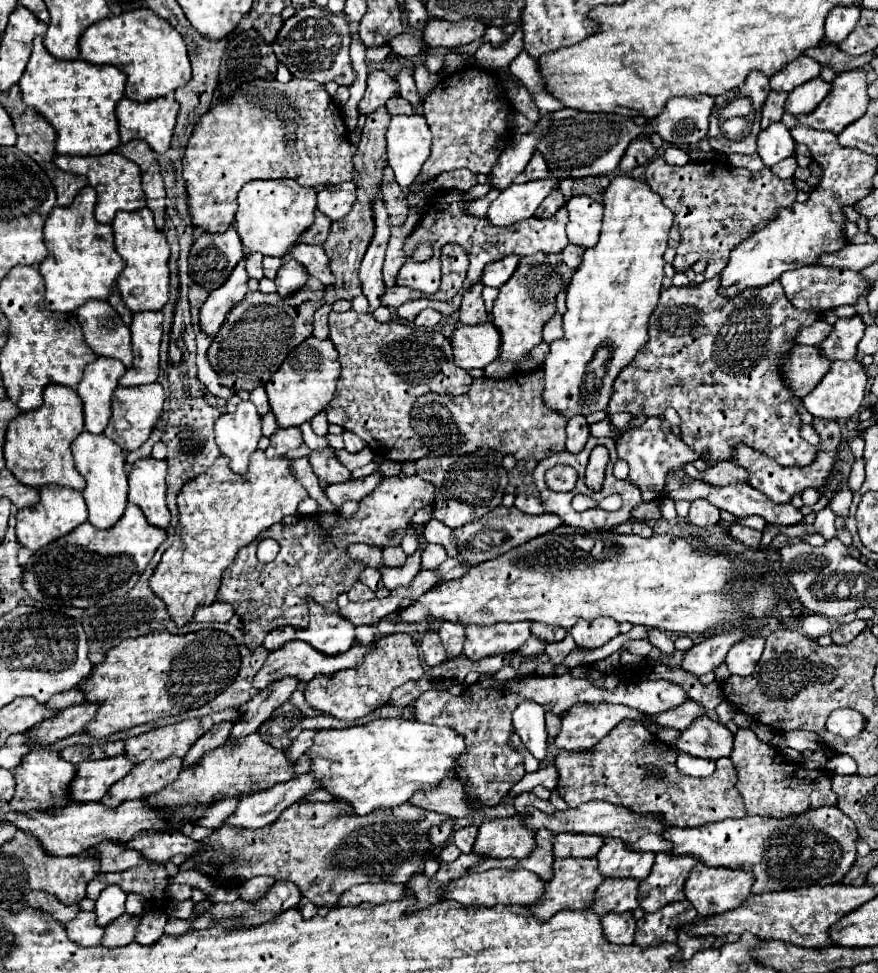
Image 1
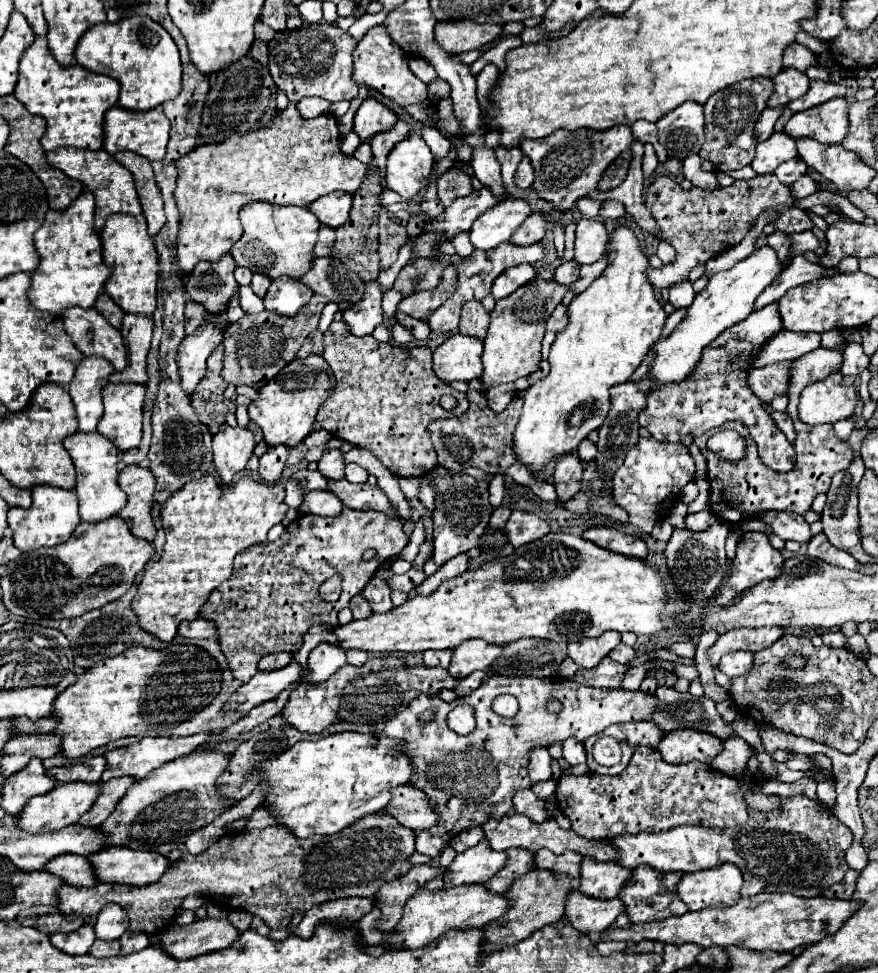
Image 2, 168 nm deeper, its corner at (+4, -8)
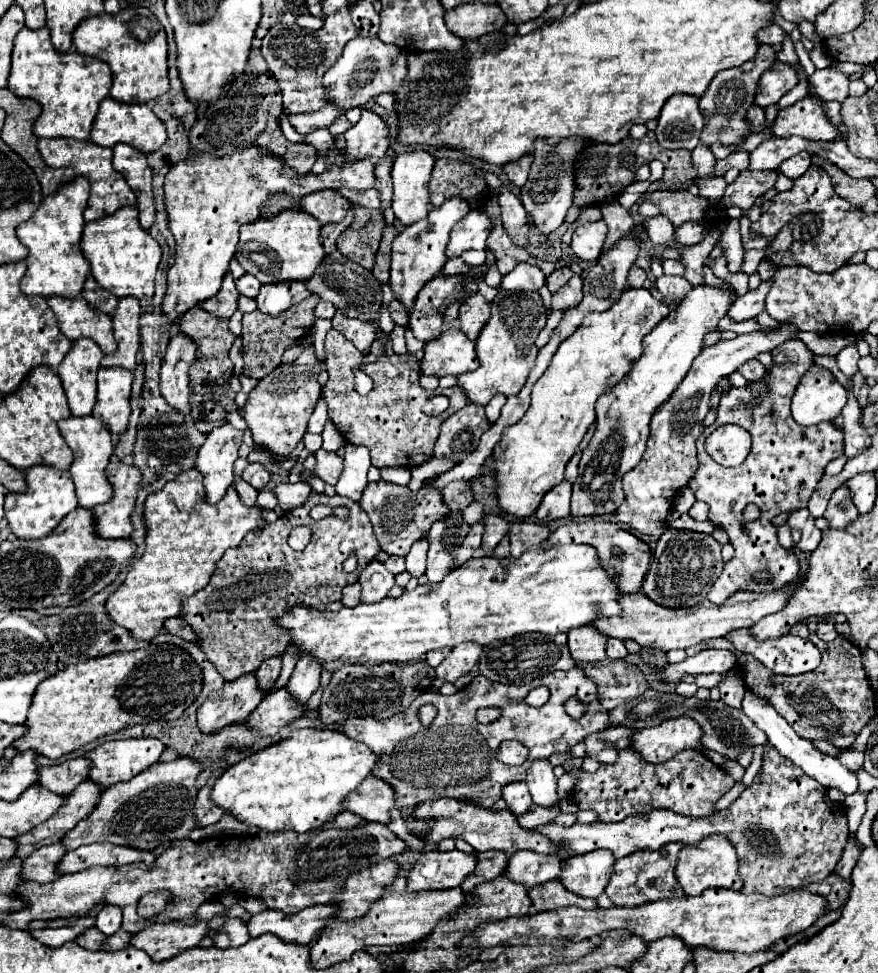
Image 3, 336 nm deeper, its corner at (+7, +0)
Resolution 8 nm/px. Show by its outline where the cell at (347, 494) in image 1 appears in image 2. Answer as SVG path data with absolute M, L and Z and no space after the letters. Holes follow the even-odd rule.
M311 490L303 494L303 502L299 506L299 514L317 514L317 516L339 516L341 500L327 490Z

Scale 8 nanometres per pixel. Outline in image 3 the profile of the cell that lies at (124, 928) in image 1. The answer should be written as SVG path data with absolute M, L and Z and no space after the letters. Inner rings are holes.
M94 926L76 938L76 942L78 942L82 948L86 948L86 950L100 950L102 944L104 944L104 940L106 940L106 936L102 936L102 934L98 932L98 928L94 928Z

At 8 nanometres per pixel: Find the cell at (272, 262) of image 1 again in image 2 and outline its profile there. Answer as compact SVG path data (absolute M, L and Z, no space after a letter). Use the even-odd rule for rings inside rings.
M253 274L253 280L251 280L251 288L253 288L253 292L255 292L259 298L263 298L263 296L265 296L265 292L267 292L269 284L271 284L271 280L269 280L267 276L261 276L261 274Z

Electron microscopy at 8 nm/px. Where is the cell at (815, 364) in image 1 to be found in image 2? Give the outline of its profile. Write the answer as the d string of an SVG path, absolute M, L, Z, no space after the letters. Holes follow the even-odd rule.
M779 362L779 364L755 368L749 372L747 382L749 382L749 388L757 394L757 398L771 402L775 394L787 394L789 364L791 362Z

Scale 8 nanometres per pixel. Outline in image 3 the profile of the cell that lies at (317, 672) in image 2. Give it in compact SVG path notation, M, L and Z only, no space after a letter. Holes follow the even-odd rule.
M302 656L294 668L290 682L286 684L288 692L302 704L306 704L320 684L320 672L322 668L318 668L316 660L310 660L310 656Z

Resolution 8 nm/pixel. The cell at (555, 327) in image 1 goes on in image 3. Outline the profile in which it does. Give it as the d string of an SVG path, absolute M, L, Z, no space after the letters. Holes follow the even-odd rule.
M574 276L566 286L562 286L552 296L552 310L568 310L578 306L582 300L582 278Z

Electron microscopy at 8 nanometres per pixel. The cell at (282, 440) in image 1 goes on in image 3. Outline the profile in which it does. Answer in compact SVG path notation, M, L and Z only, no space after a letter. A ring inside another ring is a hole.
M254 462L254 464L248 464L248 466L246 466L246 470L242 472L242 478L244 478L248 484L252 484L256 490L260 490L260 488L264 488L264 486L270 482L272 472L268 472L268 470L264 468L264 464Z

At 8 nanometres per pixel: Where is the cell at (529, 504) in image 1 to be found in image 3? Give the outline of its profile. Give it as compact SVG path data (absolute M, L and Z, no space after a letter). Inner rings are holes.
M514 520L510 524L510 554L518 558L528 546L540 544L550 536L548 526L538 524L538 522L528 522L528 520Z

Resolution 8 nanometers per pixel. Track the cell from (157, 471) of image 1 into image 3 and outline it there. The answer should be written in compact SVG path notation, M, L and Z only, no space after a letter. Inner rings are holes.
M112 462L106 468L106 476L114 486L114 498L92 510L98 524L98 534L106 538L128 538L134 530L132 512L142 474L132 464Z

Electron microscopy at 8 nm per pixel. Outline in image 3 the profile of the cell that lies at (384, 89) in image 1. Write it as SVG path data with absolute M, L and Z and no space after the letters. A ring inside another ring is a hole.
M362 110L362 116L356 124L352 124L350 130L346 130L344 138L346 138L346 154L350 160L358 160L358 158L370 158L370 156L376 156L376 158L382 158L388 150L388 144L390 144L390 130L388 130L388 124L372 110Z

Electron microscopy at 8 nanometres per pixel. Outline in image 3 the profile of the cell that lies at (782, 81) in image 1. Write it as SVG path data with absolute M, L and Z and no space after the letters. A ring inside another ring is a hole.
M774 62L770 70L766 70L766 76L760 78L758 82L758 92L756 92L756 104L766 108L770 104L776 104L786 92L790 92L798 84L796 70L790 68L790 64Z

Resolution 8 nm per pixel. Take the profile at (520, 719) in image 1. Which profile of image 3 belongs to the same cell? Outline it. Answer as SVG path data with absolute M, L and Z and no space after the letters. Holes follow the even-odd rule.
M536 760L526 776L526 784L534 798L534 804L552 806L558 802L556 794L556 776L552 772L552 764L548 760Z

